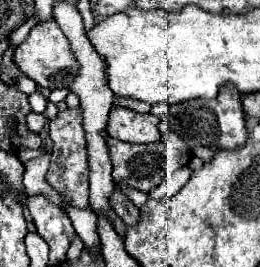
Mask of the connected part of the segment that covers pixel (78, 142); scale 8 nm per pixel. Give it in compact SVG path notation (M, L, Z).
M65 110L59 112L55 120L49 122L49 138L53 140L51 150L51 166L45 174L53 190L61 196L63 206L87 208L89 206L89 166L87 166L87 150L85 150L85 130L81 120L81 110Z

